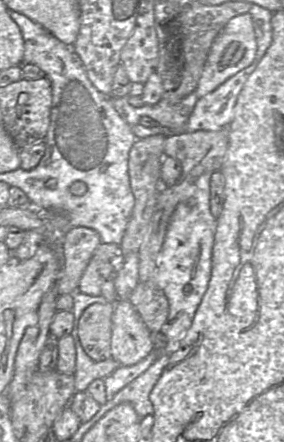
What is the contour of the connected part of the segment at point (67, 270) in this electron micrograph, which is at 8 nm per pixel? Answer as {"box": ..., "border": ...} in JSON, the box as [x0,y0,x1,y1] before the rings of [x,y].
{"box":[56,227,99,295],"border":[[[72,227],[62,235],[62,269],[56,283],[58,295],[78,291],[79,280],[99,244],[99,233],[88,227]]]}

